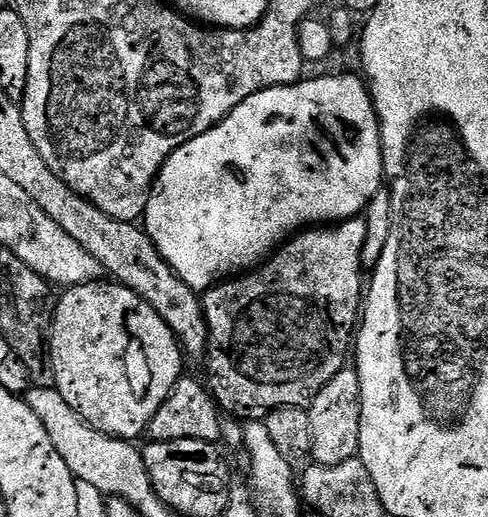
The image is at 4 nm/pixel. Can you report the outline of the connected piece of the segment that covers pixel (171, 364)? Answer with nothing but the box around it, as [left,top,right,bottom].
[50,282,184,442]

